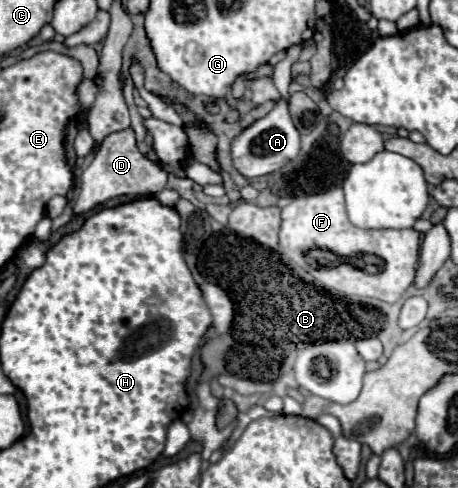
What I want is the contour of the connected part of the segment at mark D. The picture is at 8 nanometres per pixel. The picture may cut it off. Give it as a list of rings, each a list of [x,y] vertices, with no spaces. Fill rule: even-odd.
[[[124,129],[124,131],[108,135],[102,141],[102,147],[98,149],[94,161],[82,173],[80,195],[74,201],[72,209],[74,209],[74,215],[82,215],[82,213],[94,209],[96,205],[102,205],[114,197],[122,197],[122,195],[126,195],[126,197],[148,197],[148,195],[162,191],[166,187],[166,181],[168,181],[168,173],[164,173],[156,163],[148,161],[136,147],[134,131]]]

